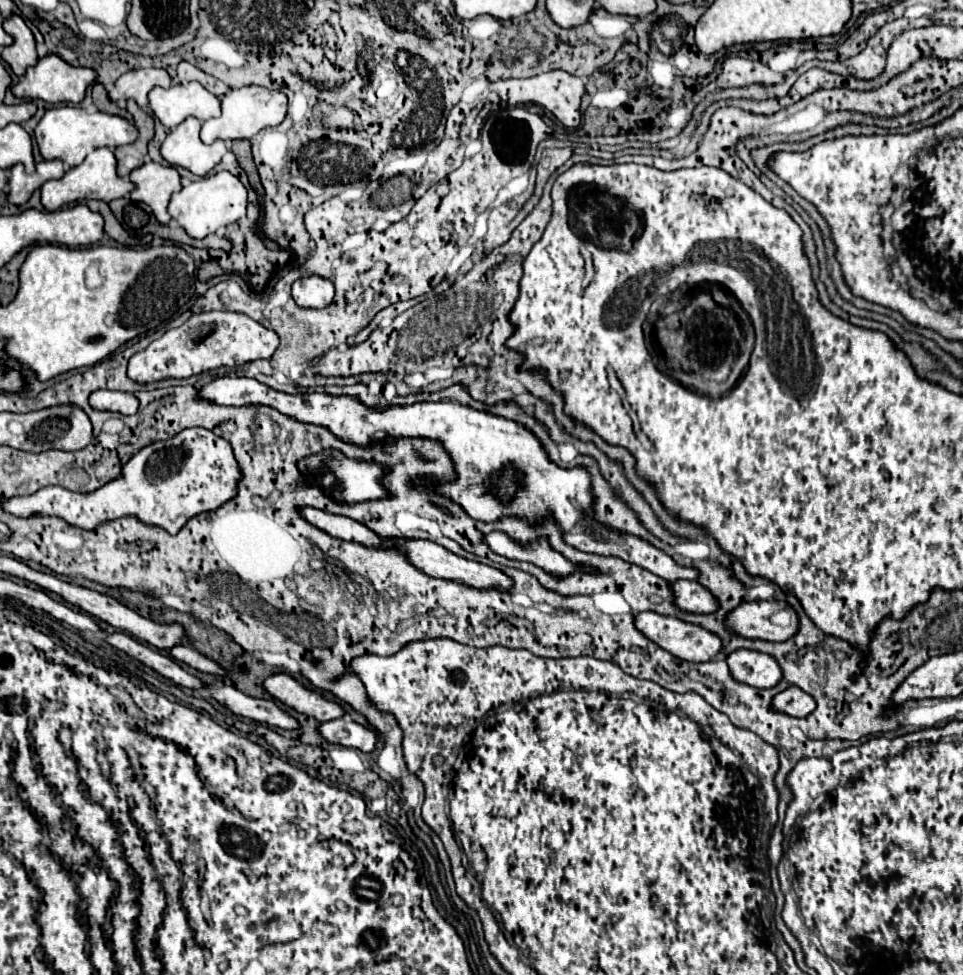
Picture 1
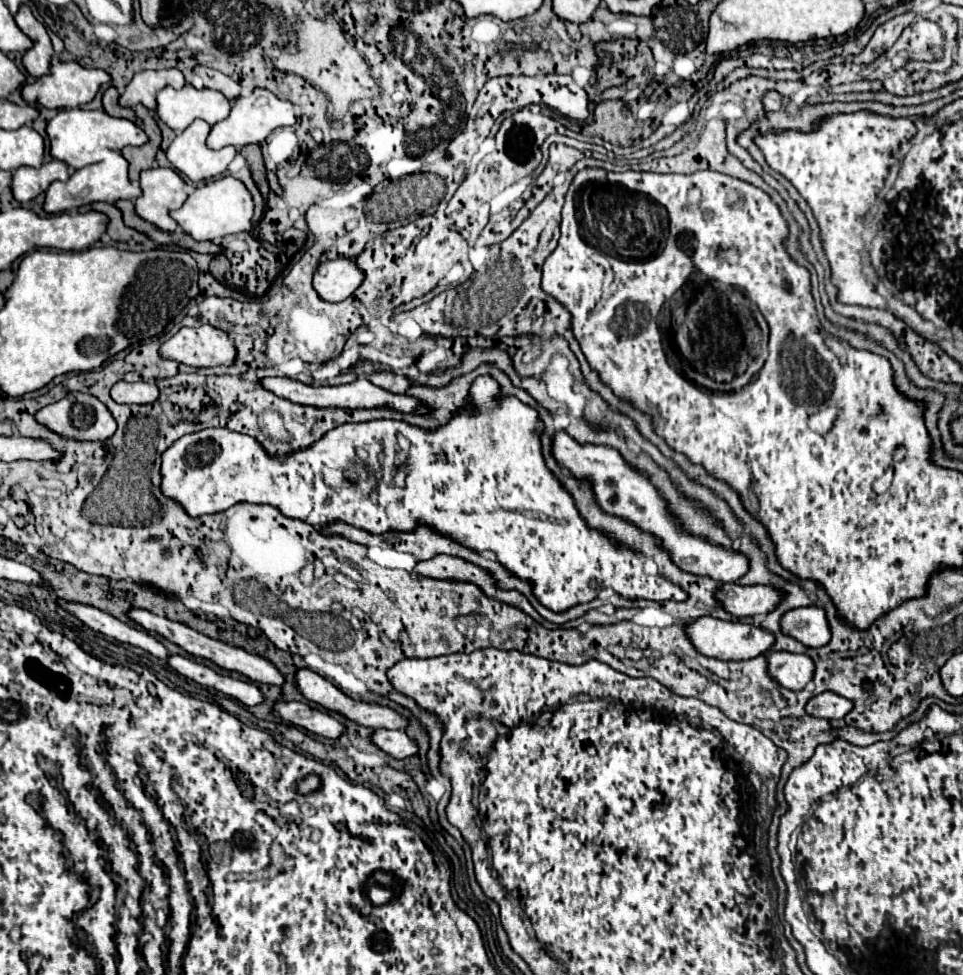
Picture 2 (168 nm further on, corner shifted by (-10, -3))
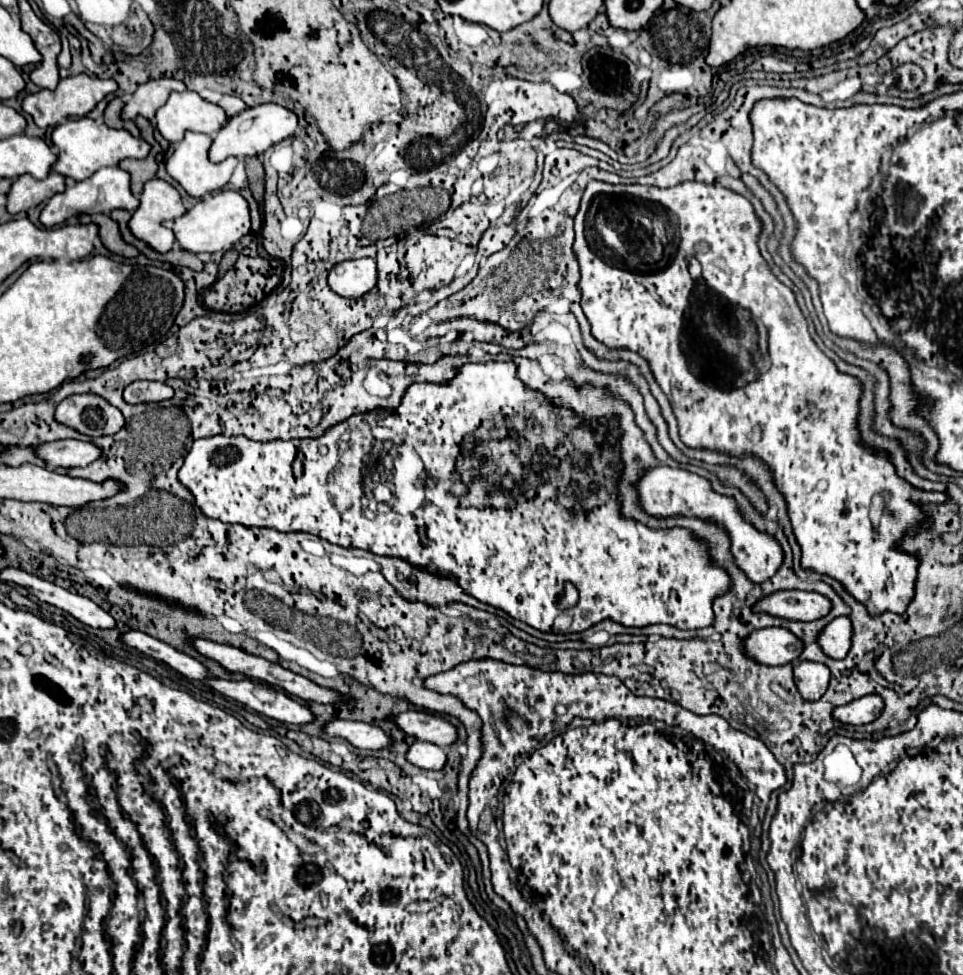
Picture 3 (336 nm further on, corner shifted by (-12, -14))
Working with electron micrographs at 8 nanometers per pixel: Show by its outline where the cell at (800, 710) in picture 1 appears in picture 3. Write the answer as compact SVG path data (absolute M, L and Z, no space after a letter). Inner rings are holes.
M872 694L872 696L864 696L850 704L836 708L834 718L844 724L854 724L854 726L868 724L868 722L874 722L882 714L882 708L884 708L884 700L876 694Z

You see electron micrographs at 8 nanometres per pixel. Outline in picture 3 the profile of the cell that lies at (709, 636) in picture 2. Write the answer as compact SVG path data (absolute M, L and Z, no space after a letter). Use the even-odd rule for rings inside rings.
M762 628L746 640L746 652L768 666L782 666L796 660L804 642L786 628Z

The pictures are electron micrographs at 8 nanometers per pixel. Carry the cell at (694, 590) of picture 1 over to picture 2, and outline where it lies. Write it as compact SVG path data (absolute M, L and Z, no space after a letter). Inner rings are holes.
M726 583L714 591L714 597L732 617L738 619L746 615L770 613L778 605L782 593L766 585L742 587L736 583Z

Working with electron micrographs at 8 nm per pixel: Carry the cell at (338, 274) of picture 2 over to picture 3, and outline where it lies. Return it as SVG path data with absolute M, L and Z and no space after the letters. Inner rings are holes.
M374 258L344 260L330 270L330 288L344 298L360 298L378 282L378 268Z

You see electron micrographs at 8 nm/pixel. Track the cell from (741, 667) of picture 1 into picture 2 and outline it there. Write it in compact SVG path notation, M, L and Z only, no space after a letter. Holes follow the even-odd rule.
M768 653L768 675L780 685L790 691L802 691L814 675L814 663L808 655L796 653Z

